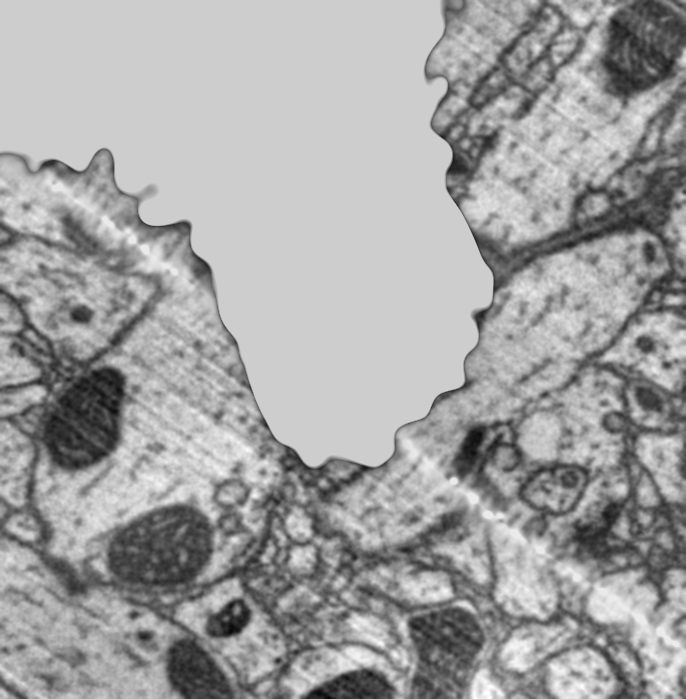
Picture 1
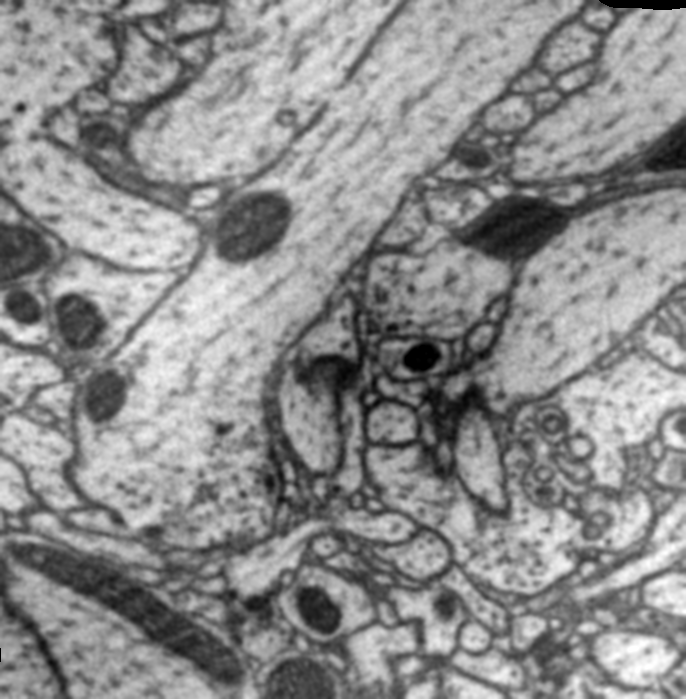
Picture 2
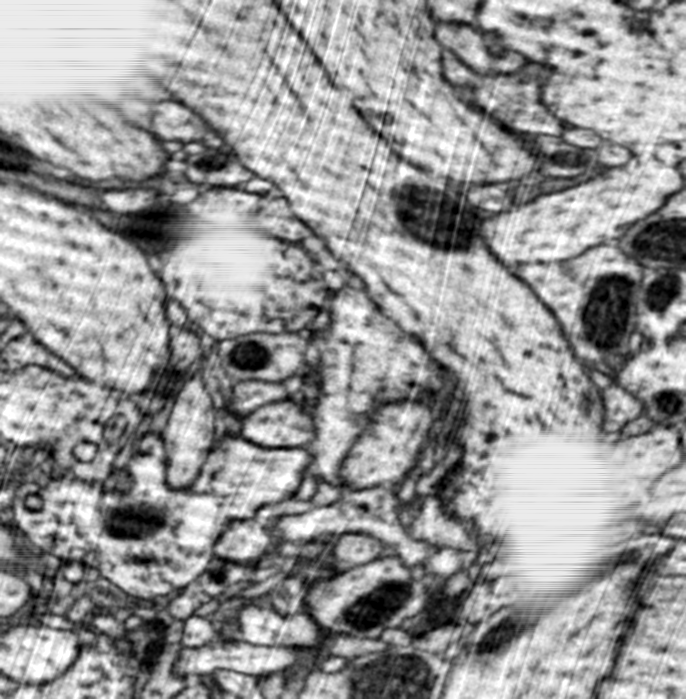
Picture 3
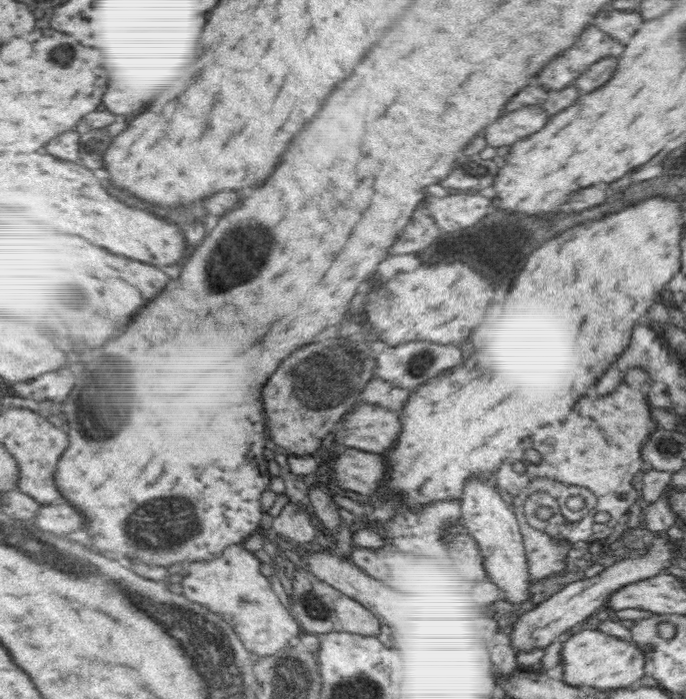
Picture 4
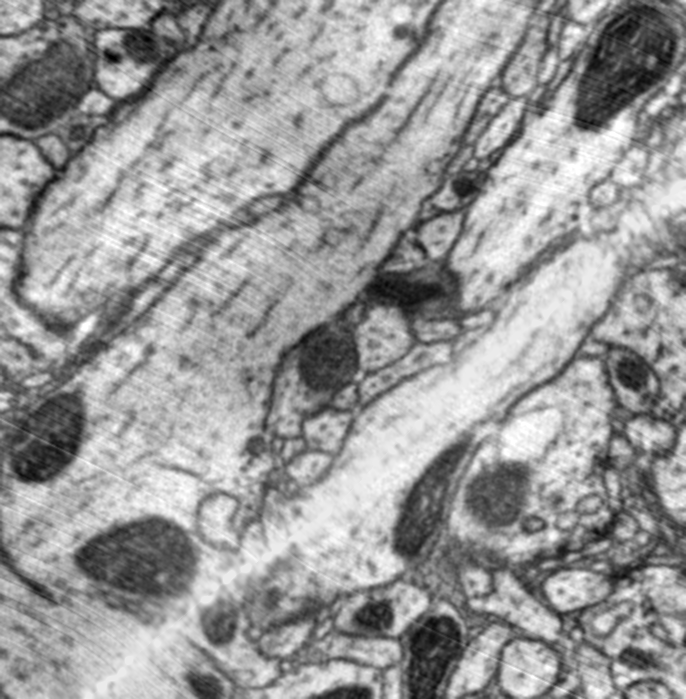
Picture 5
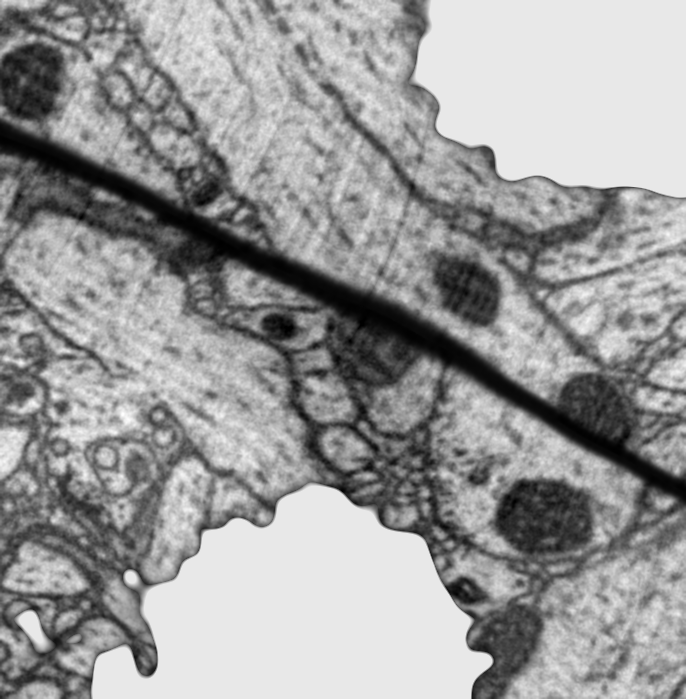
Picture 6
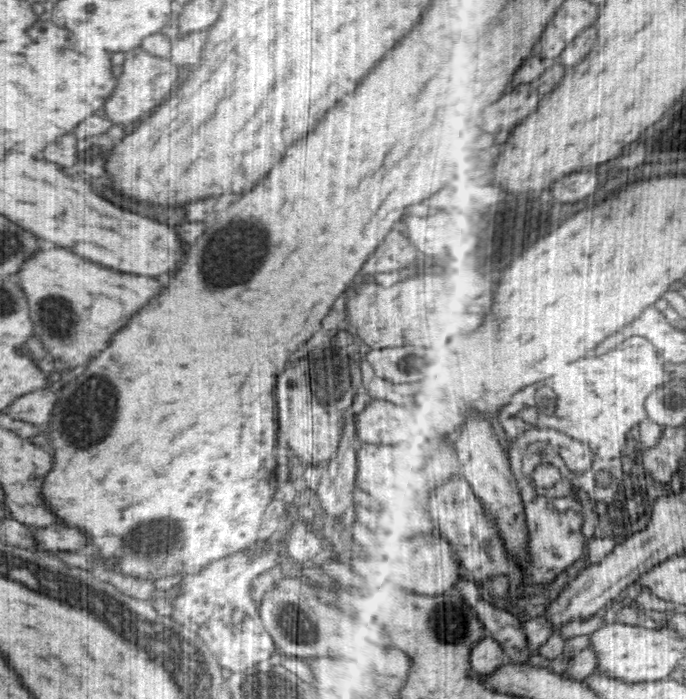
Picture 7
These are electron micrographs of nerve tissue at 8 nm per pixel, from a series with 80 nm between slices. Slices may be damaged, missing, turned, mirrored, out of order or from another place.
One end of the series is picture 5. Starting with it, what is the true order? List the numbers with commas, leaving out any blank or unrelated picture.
5, 1, 6, 4, 7, 2, 3

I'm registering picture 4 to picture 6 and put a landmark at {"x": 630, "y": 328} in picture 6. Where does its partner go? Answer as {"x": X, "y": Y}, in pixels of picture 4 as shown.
{"x": 80, "y": 304}

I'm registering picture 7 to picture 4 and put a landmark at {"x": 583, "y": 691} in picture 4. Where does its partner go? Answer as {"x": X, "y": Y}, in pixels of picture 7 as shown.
{"x": 601, "y": 687}

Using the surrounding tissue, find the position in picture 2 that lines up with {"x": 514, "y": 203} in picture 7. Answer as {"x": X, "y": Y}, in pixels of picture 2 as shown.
{"x": 519, "y": 202}

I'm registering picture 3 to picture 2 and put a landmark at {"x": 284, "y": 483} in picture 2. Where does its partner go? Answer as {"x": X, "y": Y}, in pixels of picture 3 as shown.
{"x": 428, "y": 485}

